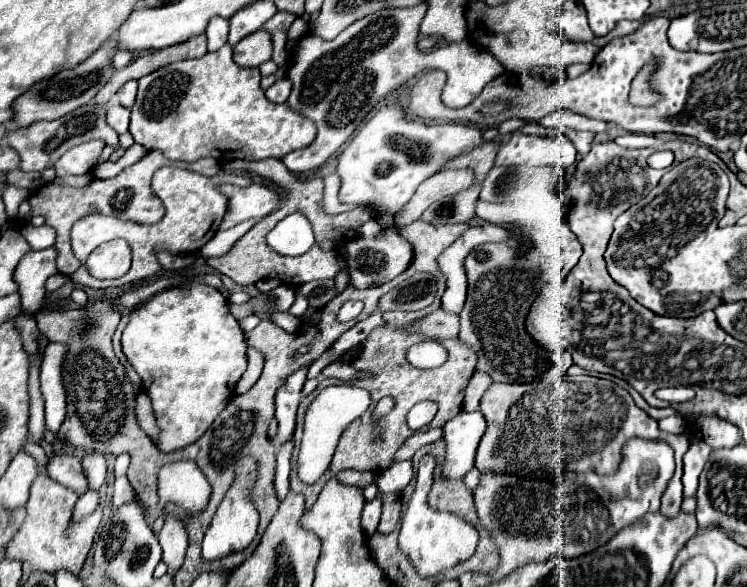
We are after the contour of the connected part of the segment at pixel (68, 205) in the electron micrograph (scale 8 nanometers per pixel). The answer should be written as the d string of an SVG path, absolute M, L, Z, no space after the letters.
M150 150L144 158L140 158L136 164L132 164L130 168L122 170L116 178L108 178L108 180L94 180L88 188L84 190L76 190L70 186L62 186L56 182L44 184L42 188L38 188L32 196L30 196L30 206L32 206L32 214L34 216L44 216L46 224L50 228L56 230L56 266L60 274L70 276L80 262L74 258L72 250L70 250L70 228L76 220L92 214L92 212L100 212L100 214L112 214L118 216L122 220L132 220L138 224L152 224L158 222L164 216L164 206L162 202L154 196L152 188L150 188L150 180L154 176L154 172L162 166L172 164L160 150Z

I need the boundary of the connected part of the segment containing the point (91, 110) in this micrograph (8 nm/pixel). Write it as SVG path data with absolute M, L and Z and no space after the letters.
M88 104L88 106L82 106L62 118L56 118L50 122L36 122L36 124L30 124L28 128L22 128L22 130L12 130L12 132L8 132L6 142L18 152L20 170L42 172L46 168L52 168L56 164L56 160L66 150L70 150L72 146L78 146L86 140L92 140L92 138L102 138L106 144L112 144L114 148L118 148L118 134L106 124L104 116L106 116L104 106Z

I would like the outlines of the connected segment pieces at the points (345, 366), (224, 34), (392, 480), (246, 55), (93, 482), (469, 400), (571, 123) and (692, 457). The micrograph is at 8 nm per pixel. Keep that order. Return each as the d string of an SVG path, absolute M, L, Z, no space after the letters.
M332 362L330 366L326 366L320 372L320 378L338 378L338 380L352 380L352 378L364 378L366 372L358 372L356 368L352 368L348 362Z
M214 16L208 22L206 38L208 38L208 52L214 52L220 46L224 46L226 44L226 38L228 38L228 20L226 18L220 18L220 16Z
M396 462L388 470L380 472L376 478L376 486L380 492L402 492L412 480L412 462Z
M256 30L234 46L234 62L238 66L260 66L272 56L272 40L266 30Z
M88 454L82 458L82 468L90 489L98 490L106 478L106 460L102 454Z
M474 372L470 382L468 382L468 388L466 388L466 396L464 396L464 402L462 402L462 410L464 412L474 412L478 410L478 404L480 404L480 398L484 396L484 392L490 388L492 384L492 378L488 374L482 374L482 372Z
M558 110L558 112L552 112L548 116L544 116L540 120L542 126L546 128L572 128L572 130L590 130L590 132L604 132L606 130L606 122L594 122L586 116L580 116L572 110Z
M706 442L692 444L688 448L688 452L684 454L684 476L682 476L684 496L694 496L696 494L698 476L700 476L702 468L704 468L708 456L710 456L710 446L706 446Z

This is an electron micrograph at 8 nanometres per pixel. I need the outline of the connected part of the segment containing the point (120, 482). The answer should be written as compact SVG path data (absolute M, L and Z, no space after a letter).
M118 476L118 478L114 480L114 498L112 498L114 508L130 502L130 498L134 498L134 490L130 488L128 478L126 478L126 476Z

